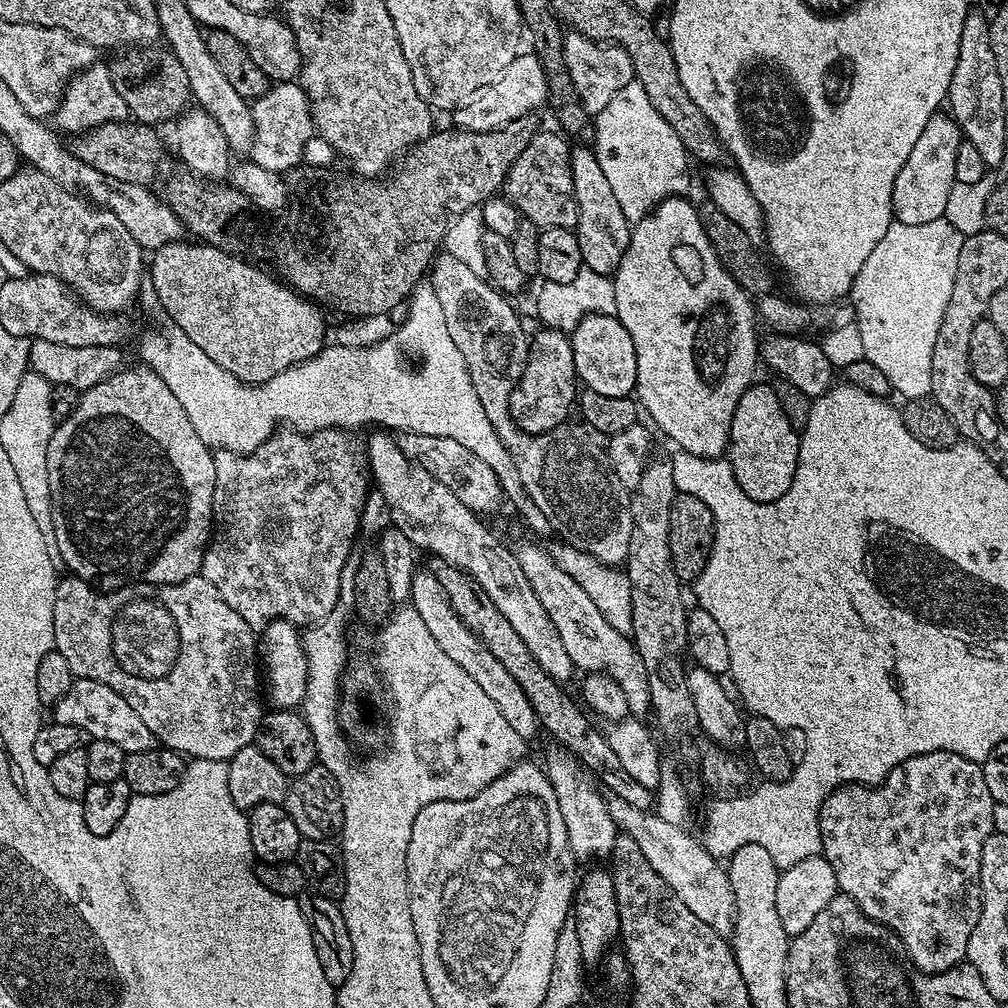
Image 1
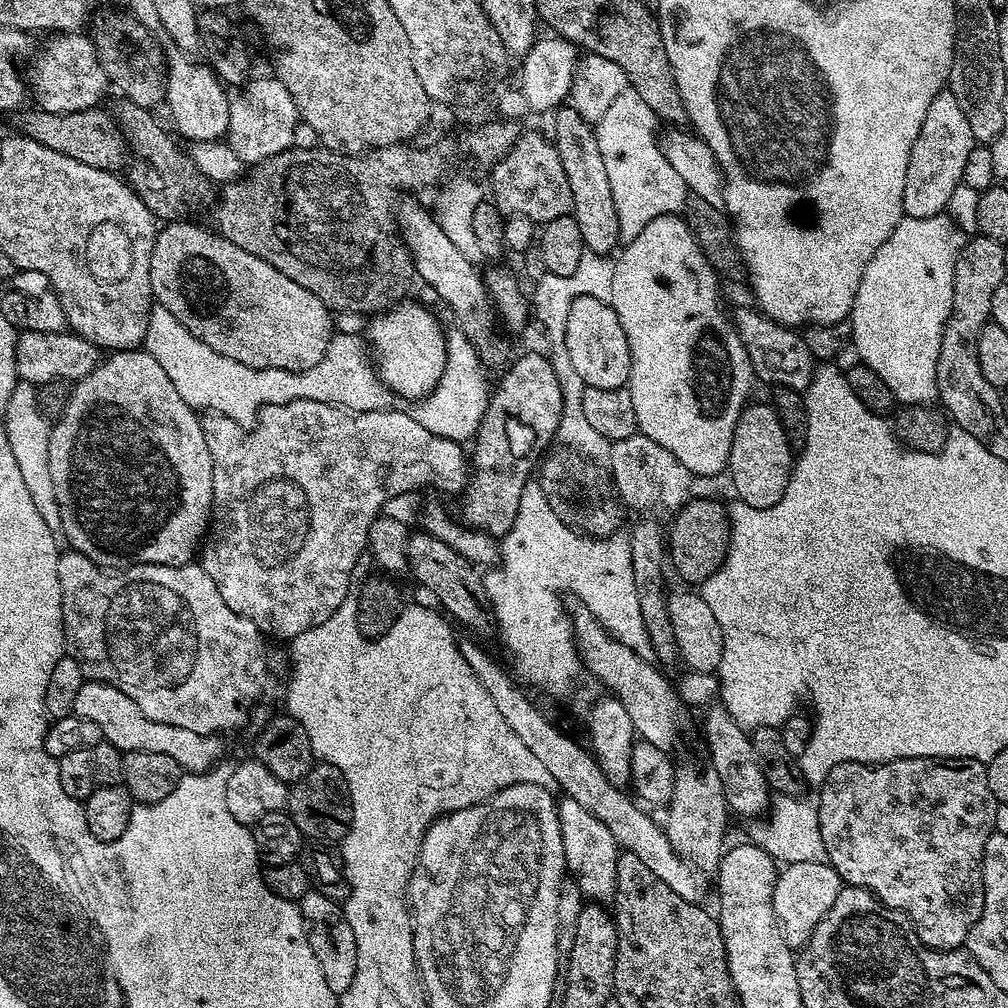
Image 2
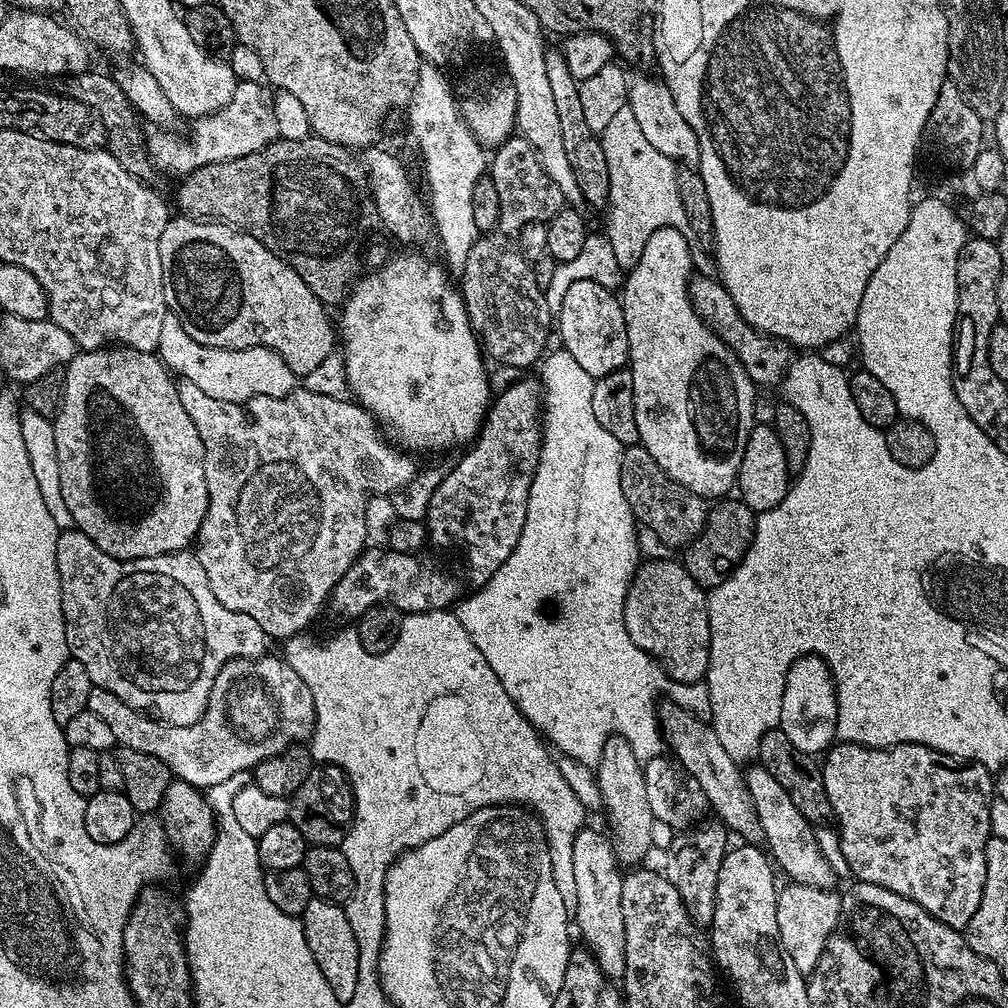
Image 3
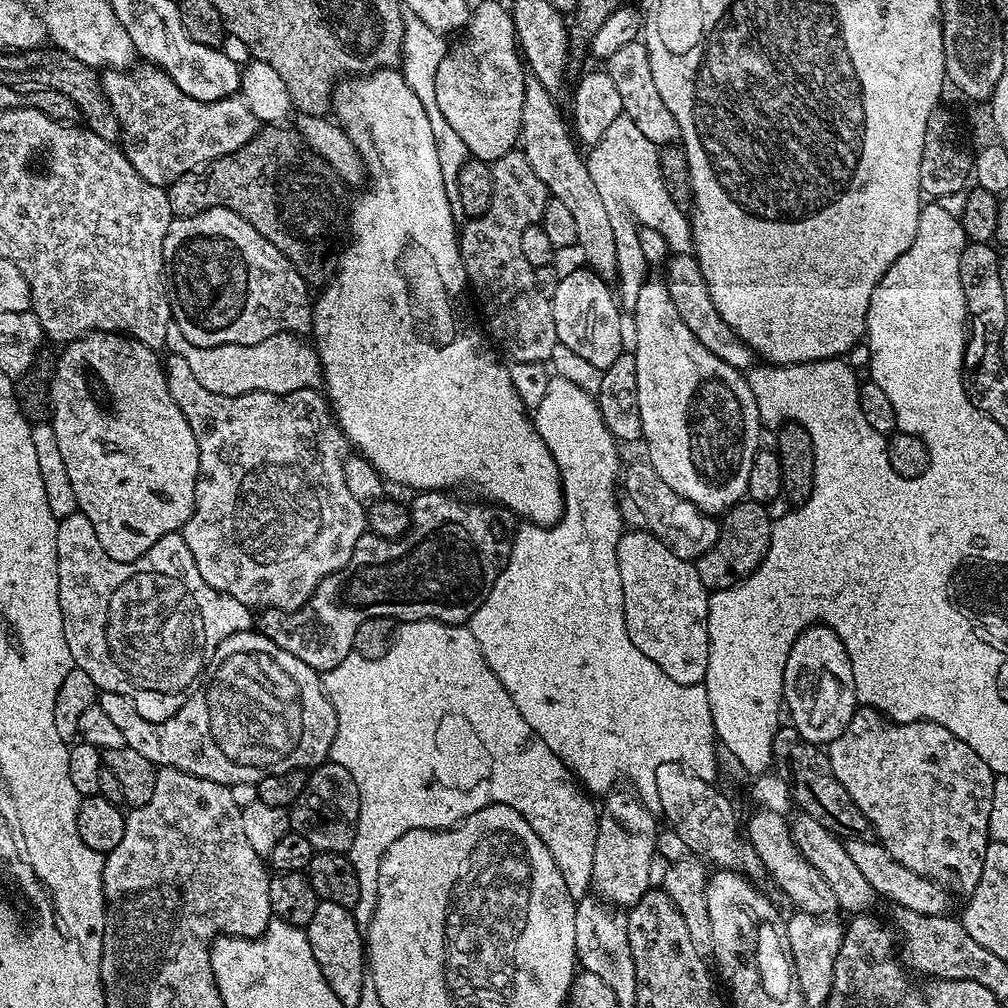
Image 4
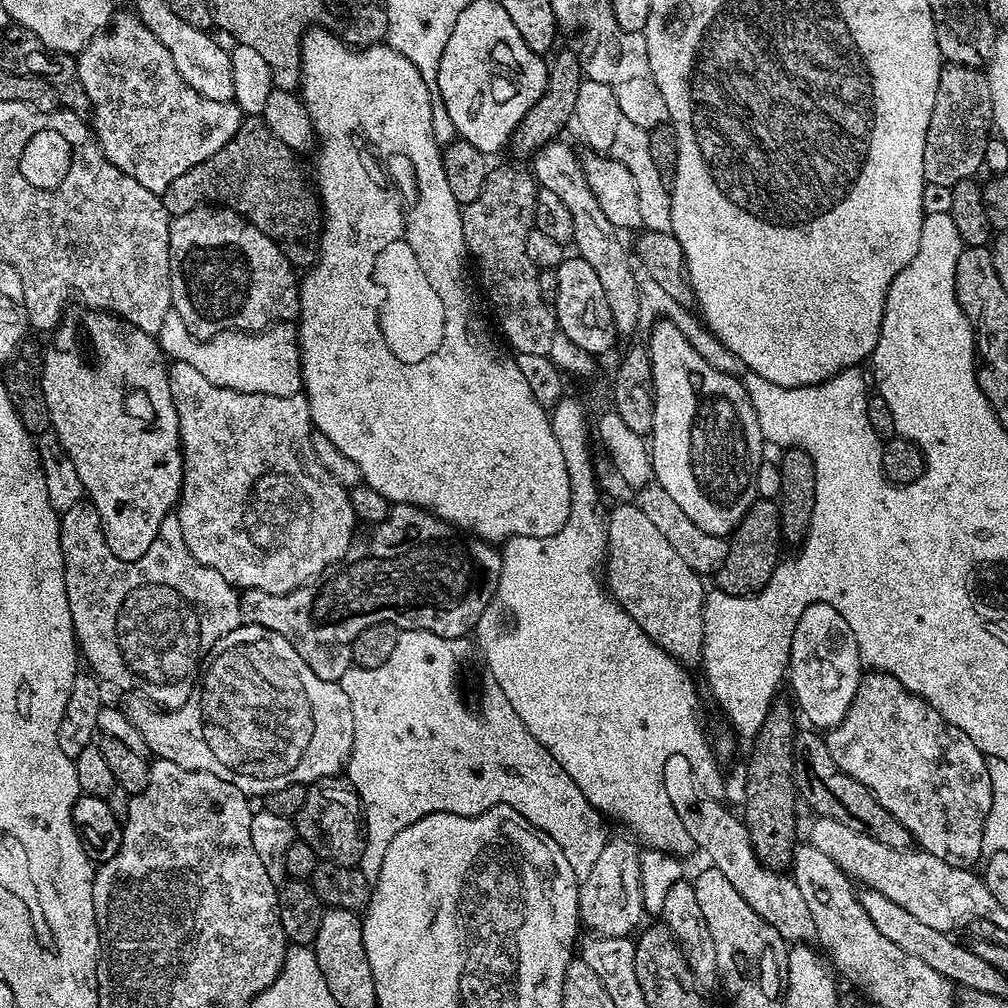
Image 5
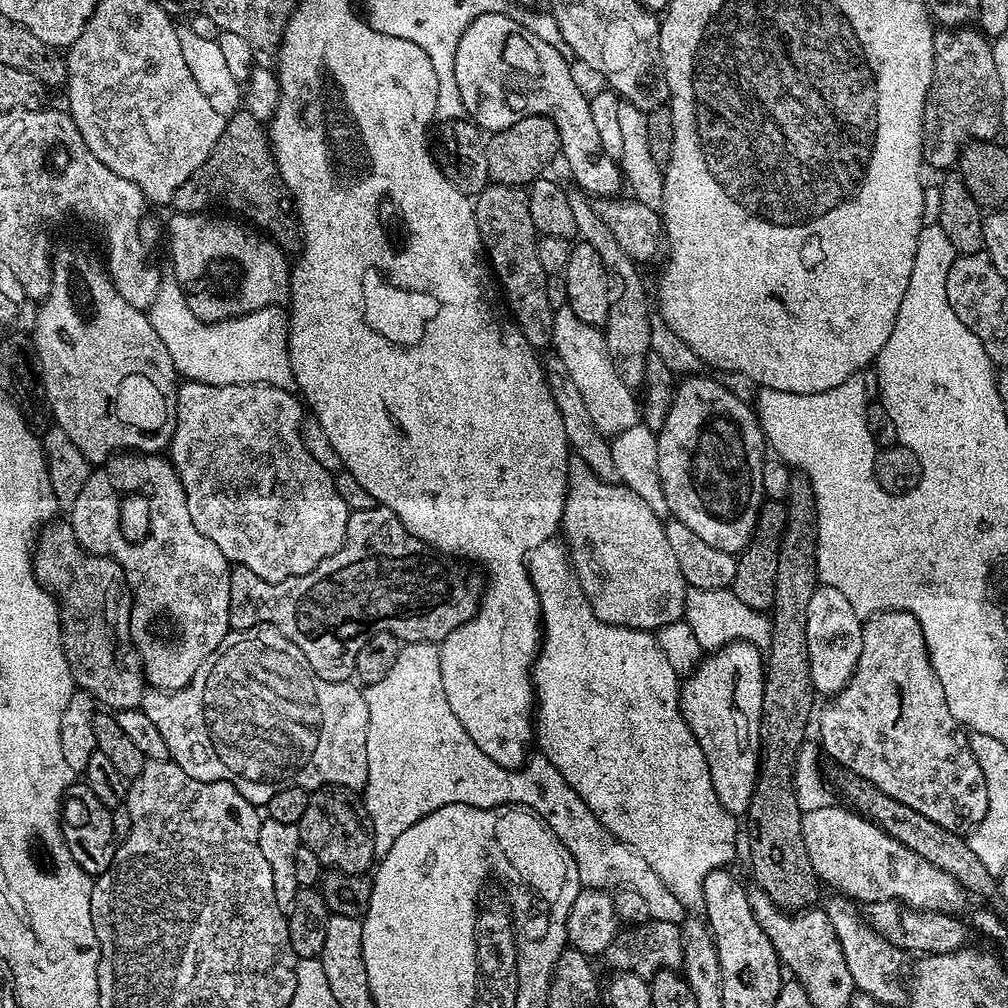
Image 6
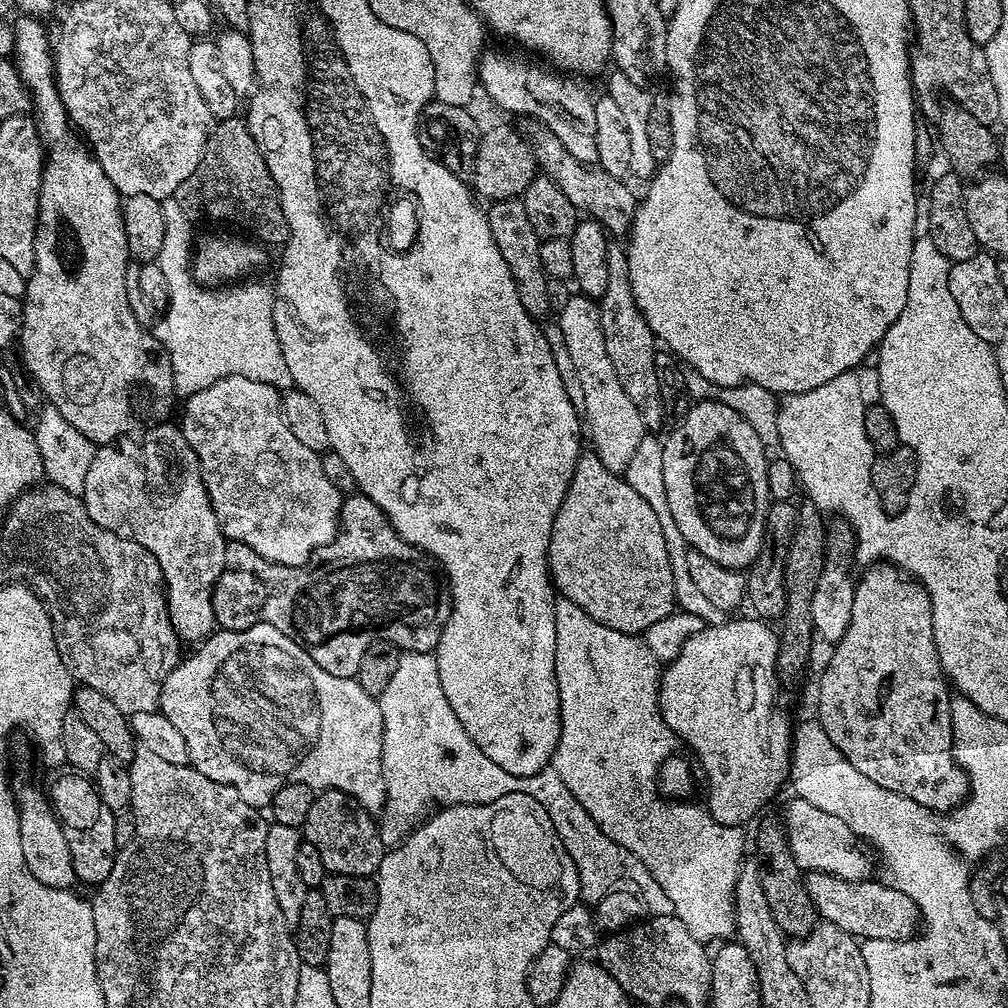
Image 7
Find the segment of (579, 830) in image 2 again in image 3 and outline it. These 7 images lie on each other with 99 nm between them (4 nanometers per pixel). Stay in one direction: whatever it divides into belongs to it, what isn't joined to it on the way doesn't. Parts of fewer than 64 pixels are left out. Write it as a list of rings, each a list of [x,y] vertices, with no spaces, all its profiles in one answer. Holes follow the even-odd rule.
[[[591,826],[581,828],[574,838],[574,882],[578,906],[574,913],[574,928],[580,931],[583,943],[605,977],[612,982],[624,979],[626,970],[626,922],[622,918],[622,882],[624,872],[617,863],[611,839]]]

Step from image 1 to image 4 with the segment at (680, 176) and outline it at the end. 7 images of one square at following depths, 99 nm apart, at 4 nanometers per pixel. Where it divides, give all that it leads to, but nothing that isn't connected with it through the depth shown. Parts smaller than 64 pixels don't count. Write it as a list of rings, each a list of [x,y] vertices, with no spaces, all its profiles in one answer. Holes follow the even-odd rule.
[[[626,115],[614,118],[614,123],[606,130],[606,134],[602,134],[602,138],[598,138],[598,142],[591,145],[586,152],[588,173],[590,178],[594,178],[594,186],[598,186],[598,194],[606,206],[606,214],[610,214],[610,226],[614,226],[614,255],[618,258],[615,281],[620,284],[619,299],[623,307],[628,310],[635,309],[638,290],[642,290],[650,271],[640,240],[642,232],[636,227],[645,224],[643,226],[645,229],[660,230],[665,227],[664,220],[684,220],[686,216],[686,213],[674,206],[673,199],[667,193],[662,170],[659,169],[659,152],[659,147],[654,142],[650,142],[650,138],[646,138],[646,134],[642,134],[642,130],[638,130],[638,126],[634,126],[632,119]]]

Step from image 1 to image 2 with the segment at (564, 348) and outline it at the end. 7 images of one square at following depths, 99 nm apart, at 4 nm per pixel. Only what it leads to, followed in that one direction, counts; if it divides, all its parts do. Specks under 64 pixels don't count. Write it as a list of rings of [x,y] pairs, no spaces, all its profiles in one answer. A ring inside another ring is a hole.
[[[535,350],[535,352],[528,352],[525,356],[518,357],[517,360],[515,357],[515,359],[509,363],[508,367],[504,369],[499,380],[500,389],[498,389],[497,392],[495,389],[495,391],[489,395],[488,405],[484,411],[484,417],[476,431],[474,440],[476,449],[471,449],[470,452],[470,475],[468,477],[468,482],[458,496],[458,499],[460,499],[460,512],[458,511],[459,519],[463,521],[467,527],[477,529],[481,532],[487,532],[488,535],[493,538],[502,538],[514,526],[514,518],[518,518],[518,504],[522,502],[522,490],[528,483],[530,483],[531,476],[528,475],[530,475],[531,472],[533,475],[534,469],[541,463],[542,457],[545,453],[549,451],[548,443],[550,443],[551,440],[555,441],[557,439],[560,431],[560,423],[562,422],[562,410],[564,409],[562,386],[558,384],[558,374],[554,374],[554,367],[551,366],[551,362],[539,351]]]

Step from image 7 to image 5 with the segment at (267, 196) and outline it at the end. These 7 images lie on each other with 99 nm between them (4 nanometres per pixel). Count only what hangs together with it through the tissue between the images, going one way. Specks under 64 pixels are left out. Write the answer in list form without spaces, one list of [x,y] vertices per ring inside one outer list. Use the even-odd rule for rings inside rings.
[[[262,118],[241,119],[238,130],[218,154],[210,154],[206,162],[198,162],[186,174],[179,178],[174,178],[170,186],[162,194],[164,209],[169,217],[190,214],[190,210],[205,206],[219,206],[228,208],[231,212],[238,213],[242,219],[249,220],[266,238],[270,238],[286,254],[286,258],[297,269],[307,270],[316,262],[316,257],[320,255],[320,230],[322,227],[322,209],[320,198],[316,195],[313,185],[304,177],[304,172],[300,169],[297,153],[292,151],[282,138],[277,138],[266,126]]]

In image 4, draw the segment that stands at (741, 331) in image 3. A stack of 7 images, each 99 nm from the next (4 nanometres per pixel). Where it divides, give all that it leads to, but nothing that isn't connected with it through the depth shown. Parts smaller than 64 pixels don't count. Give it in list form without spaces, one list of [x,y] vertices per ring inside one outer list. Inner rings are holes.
[[[673,255],[667,261],[662,276],[668,286],[670,302],[674,302],[674,310],[678,310],[678,318],[682,318],[682,322],[686,322],[686,327],[690,329],[690,334],[694,334],[694,338],[698,338],[698,342],[702,342],[702,346],[706,346],[706,350],[710,350],[710,354],[722,358],[722,362],[726,362],[726,366],[734,366],[741,370],[753,367],[752,348],[746,346],[746,342],[742,342],[734,334],[734,330],[730,330],[730,326],[726,326],[726,322],[722,322],[722,318],[718,314],[718,306],[714,306],[714,298],[710,298],[706,278],[702,278],[700,263],[696,261],[695,255],[675,256]]]

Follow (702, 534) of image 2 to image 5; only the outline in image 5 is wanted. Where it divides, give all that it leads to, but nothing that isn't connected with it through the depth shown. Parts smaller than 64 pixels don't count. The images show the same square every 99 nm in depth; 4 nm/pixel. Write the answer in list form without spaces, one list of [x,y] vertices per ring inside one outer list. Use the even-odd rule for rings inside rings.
[[[758,498],[748,507],[742,522],[728,540],[728,559],[714,573],[715,587],[735,596],[751,596],[753,592],[762,591],[782,559],[780,546],[780,505],[775,499]]]

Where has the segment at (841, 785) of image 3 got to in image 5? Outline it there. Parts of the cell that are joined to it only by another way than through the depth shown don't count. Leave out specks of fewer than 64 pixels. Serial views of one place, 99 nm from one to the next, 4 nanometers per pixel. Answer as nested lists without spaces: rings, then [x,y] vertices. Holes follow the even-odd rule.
[[[869,671],[860,678],[860,685],[845,717],[827,733],[829,752],[846,775],[868,787],[877,801],[909,831],[923,851],[942,858],[959,868],[972,868],[984,852],[984,827],[992,809],[992,787],[988,760],[970,742],[958,726],[946,722],[934,706],[921,696],[907,692],[888,672]]]

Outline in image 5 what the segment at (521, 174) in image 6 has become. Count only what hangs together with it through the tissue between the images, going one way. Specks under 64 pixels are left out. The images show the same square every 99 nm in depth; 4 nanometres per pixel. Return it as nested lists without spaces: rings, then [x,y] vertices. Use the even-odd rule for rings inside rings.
[[[575,51],[558,52],[551,57],[553,60],[550,60],[548,89],[544,91],[544,96],[538,98],[538,102],[534,102],[530,110],[526,110],[524,117],[516,121],[516,129],[512,132],[510,141],[510,149],[512,148],[516,156],[535,157],[546,145],[559,141],[560,131],[567,124],[573,123],[574,102],[578,102],[578,86],[586,79],[584,67],[580,64],[579,55]]]

